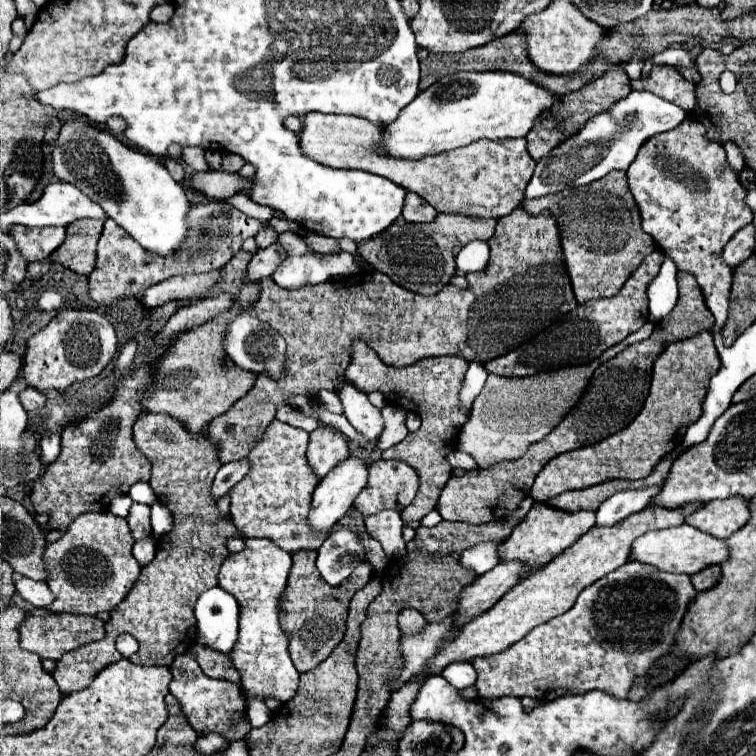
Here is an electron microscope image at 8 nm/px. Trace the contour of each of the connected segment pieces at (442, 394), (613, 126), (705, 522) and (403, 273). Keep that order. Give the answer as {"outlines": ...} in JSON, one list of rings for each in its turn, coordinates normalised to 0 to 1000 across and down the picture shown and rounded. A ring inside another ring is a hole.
{"outlines":[[[[479,450],[466,455],[466,479],[458,487],[458,500],[471,508],[471,513],[479,513],[481,521],[489,519],[505,519],[511,526],[511,534],[529,537],[534,542],[542,542],[556,550],[558,563],[540,574],[529,587],[513,593],[505,598],[505,608],[532,608],[542,614],[556,635],[556,646],[550,651],[550,659],[542,669],[537,669],[529,683],[532,690],[553,690],[558,688],[569,675],[574,675],[582,648],[595,632],[595,614],[590,611],[590,601],[603,595],[606,574],[611,561],[619,556],[614,545],[606,542],[606,516],[608,503],[614,500],[614,492],[619,489],[619,479],[608,471],[585,471],[585,474],[558,474],[542,484],[521,487],[503,476],[503,471],[484,458]]],[[[839,119],[828,130],[815,135],[810,146],[783,156],[765,175],[765,180],[751,183],[749,188],[735,193],[725,206],[720,206],[709,217],[706,233],[694,251],[693,262],[712,262],[712,259],[733,257],[757,246],[780,243],[802,233],[802,228],[807,225],[828,225],[841,209],[844,196],[847,190],[852,190],[852,185],[857,185],[860,180],[870,175],[894,169],[899,161],[905,161],[905,156],[907,156],[907,148],[899,140],[884,132],[873,132],[873,127],[862,122]]],[[[971,656],[960,661],[939,661],[907,685],[907,693],[942,706],[944,712],[963,712],[989,690],[989,661]]],[[[579,283],[563,296],[519,296],[492,317],[474,323],[476,339],[492,349],[495,357],[516,365],[526,378],[550,389],[582,386],[603,360],[603,333],[622,317],[648,317],[656,291],[630,291],[611,283]]]]}

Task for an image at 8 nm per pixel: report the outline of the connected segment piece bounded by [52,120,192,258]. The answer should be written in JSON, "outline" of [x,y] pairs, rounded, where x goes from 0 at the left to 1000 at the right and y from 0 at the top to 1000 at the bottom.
{"outline":[[[106,159],[87,161],[69,198],[71,230],[106,249],[127,265],[135,278],[159,302],[164,302],[190,331],[206,339],[230,339],[249,315],[251,294],[249,265],[238,241],[233,241],[209,209],[169,196],[143,172],[124,169]]]}

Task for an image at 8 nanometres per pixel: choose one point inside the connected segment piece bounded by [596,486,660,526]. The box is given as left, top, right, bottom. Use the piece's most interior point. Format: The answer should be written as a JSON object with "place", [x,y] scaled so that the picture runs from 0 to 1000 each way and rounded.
{"place":[820,669]}

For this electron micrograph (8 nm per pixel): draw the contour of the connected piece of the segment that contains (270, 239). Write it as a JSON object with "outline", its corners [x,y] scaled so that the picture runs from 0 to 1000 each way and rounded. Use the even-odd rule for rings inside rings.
{"outline":[[[347,302],[347,304],[339,310],[339,323],[341,323],[341,328],[352,328],[352,325],[362,323],[365,317],[368,317],[368,310],[365,310],[362,304],[357,304],[357,302]]]}

